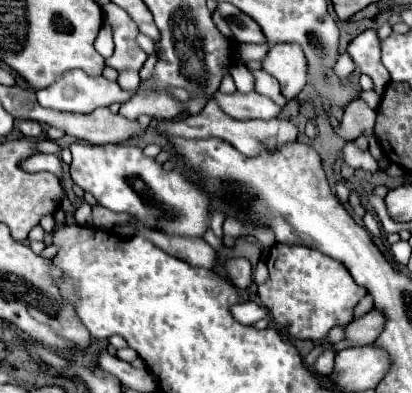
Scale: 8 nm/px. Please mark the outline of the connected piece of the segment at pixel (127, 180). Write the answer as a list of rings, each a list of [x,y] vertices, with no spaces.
[[[74,142],[72,150],[72,164],[70,176],[72,180],[86,192],[90,192],[96,202],[112,212],[126,212],[134,216],[140,224],[152,230],[160,230],[172,236],[188,236],[188,238],[202,238],[208,230],[208,216],[210,216],[210,196],[192,180],[188,180],[180,170],[164,170],[156,158],[144,156],[142,148],[136,144],[104,144],[92,146],[86,142]]]

